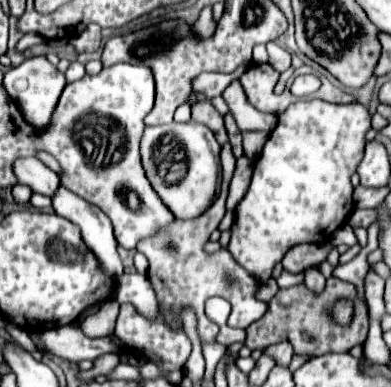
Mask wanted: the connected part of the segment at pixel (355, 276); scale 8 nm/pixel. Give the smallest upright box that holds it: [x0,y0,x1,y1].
[332,249,370,297]

